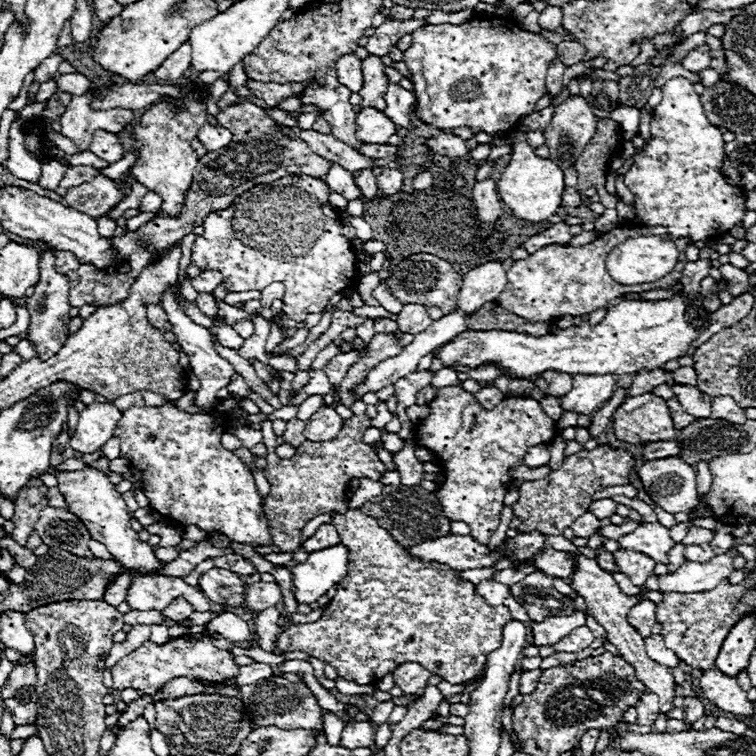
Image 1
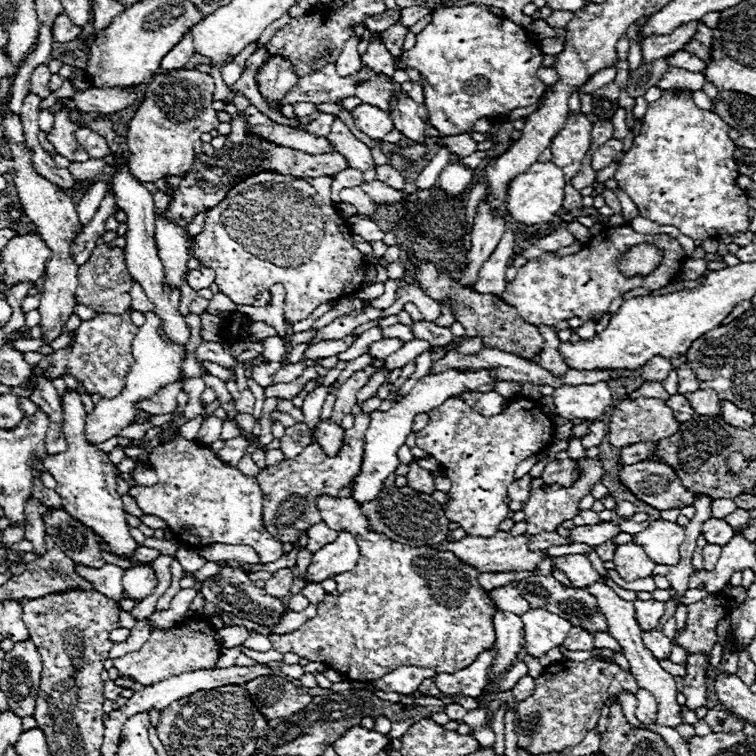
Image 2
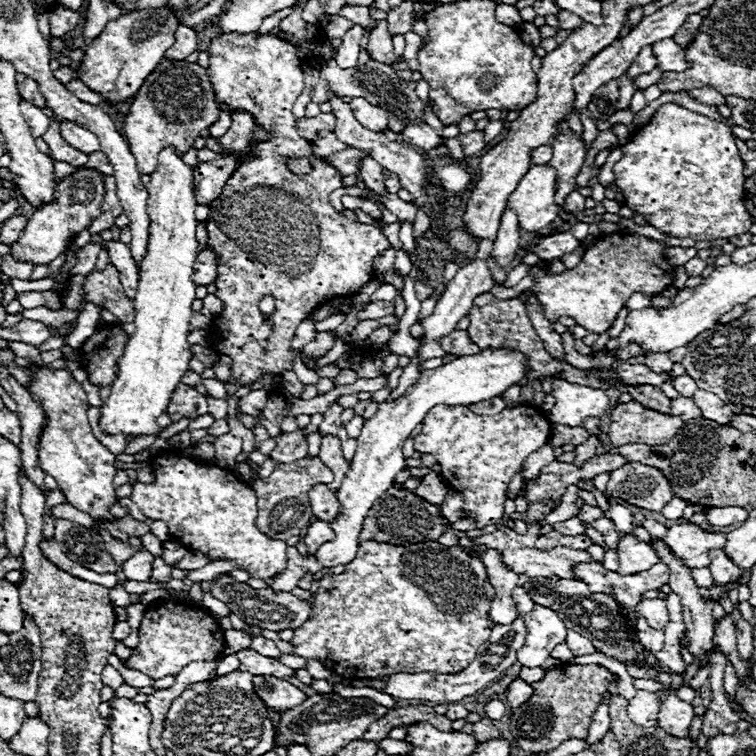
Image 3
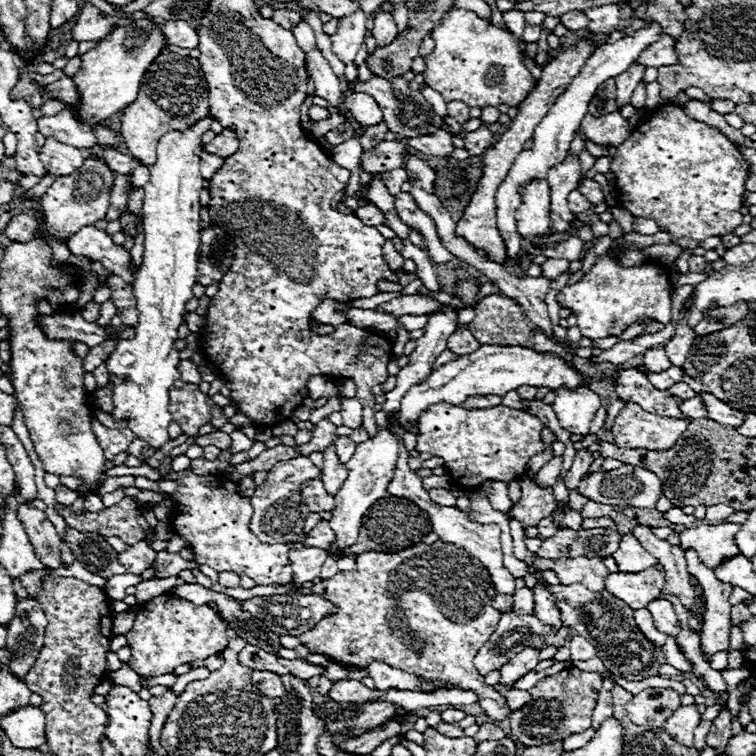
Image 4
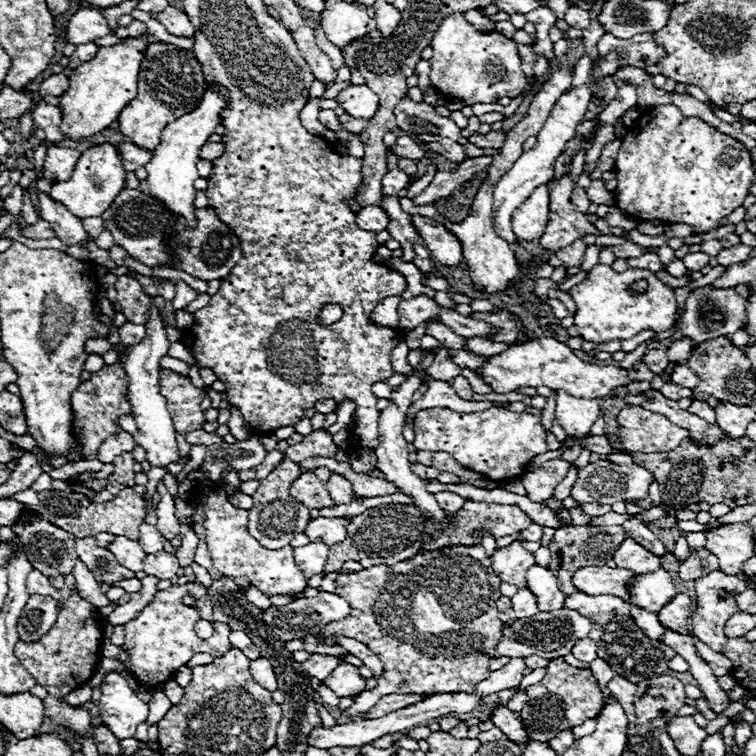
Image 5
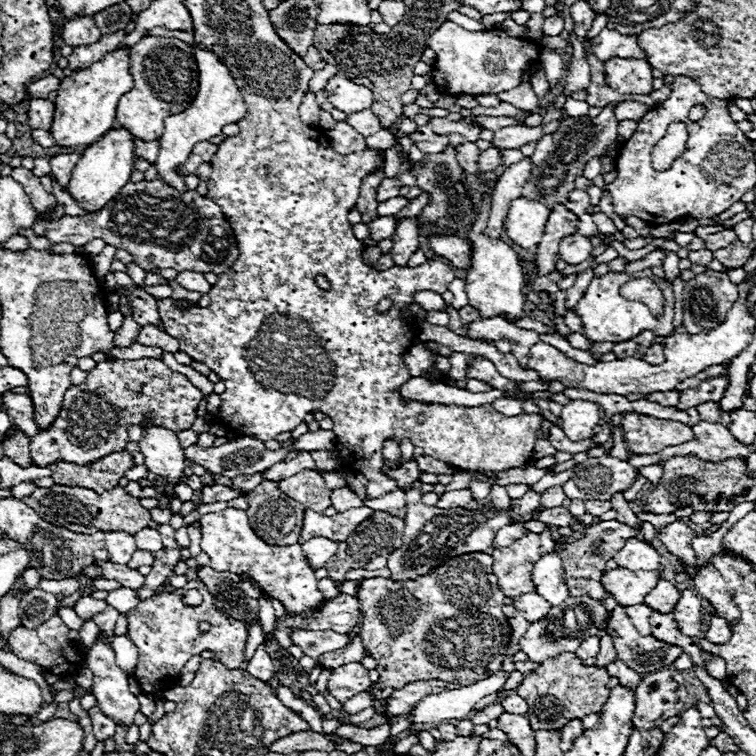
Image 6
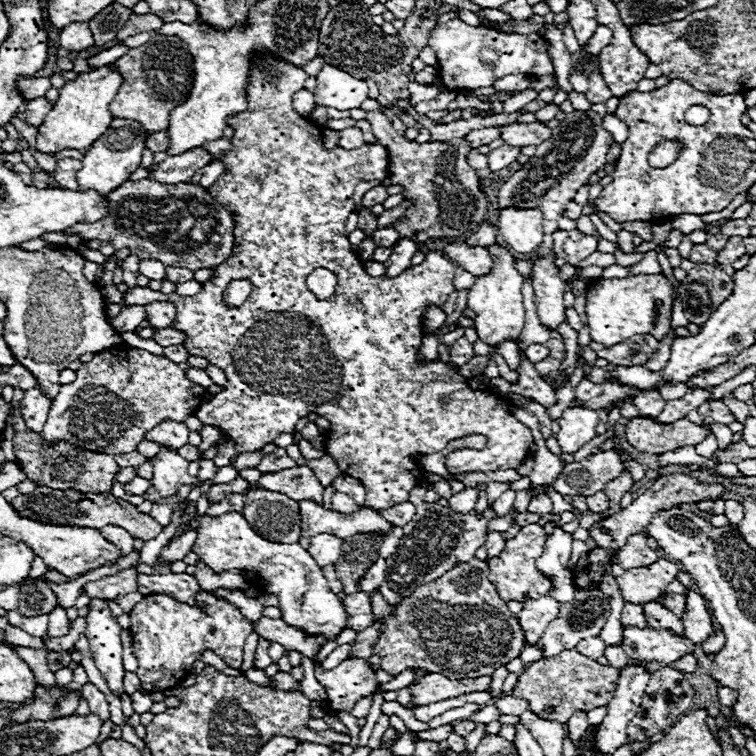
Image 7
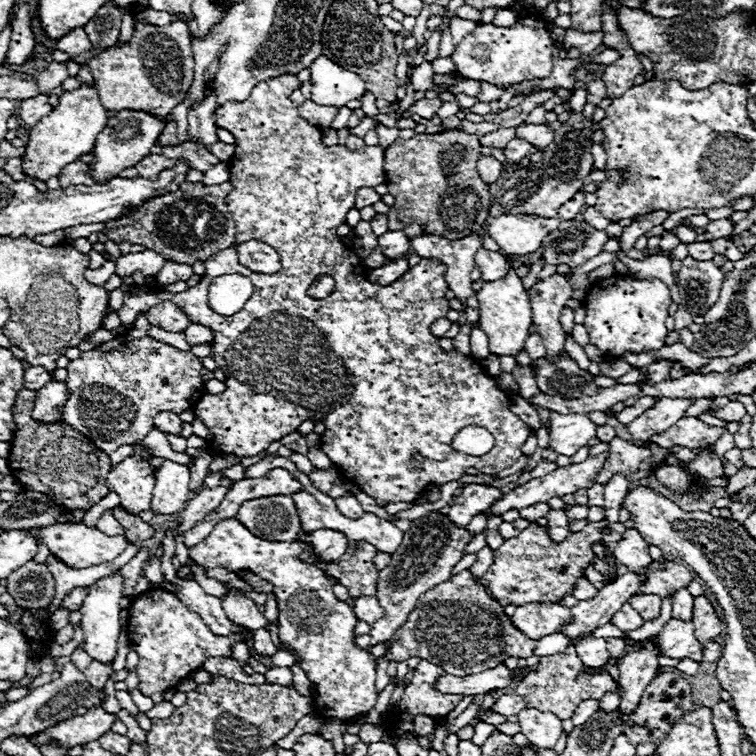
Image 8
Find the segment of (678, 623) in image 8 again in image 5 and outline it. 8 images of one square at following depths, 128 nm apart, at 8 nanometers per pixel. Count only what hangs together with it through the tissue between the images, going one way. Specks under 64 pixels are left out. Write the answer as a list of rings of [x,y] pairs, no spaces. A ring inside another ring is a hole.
[[[584,592],[572,594],[566,598],[564,606],[578,610],[582,616],[588,616],[592,620],[592,630],[590,630],[590,638],[598,644],[598,656],[604,658],[612,670],[616,674],[620,674],[622,678],[630,680],[630,682],[640,682],[646,678],[652,678],[656,674],[664,674],[668,670],[668,662],[674,658],[676,652],[672,652],[672,648],[668,648],[666,644],[662,644],[658,640],[658,648],[652,644],[652,640],[648,640],[642,630],[634,624],[632,616],[630,616],[630,604],[616,598],[616,596],[590,596]]]

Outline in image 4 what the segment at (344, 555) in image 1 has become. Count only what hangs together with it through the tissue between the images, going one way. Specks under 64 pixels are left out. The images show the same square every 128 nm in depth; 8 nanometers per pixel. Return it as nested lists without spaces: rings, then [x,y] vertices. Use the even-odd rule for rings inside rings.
[[[480,346],[474,354],[460,356],[454,362],[432,370],[432,374],[418,386],[410,388],[402,400],[400,408],[400,422],[406,424],[408,420],[418,420],[418,414],[432,404],[448,402],[460,406],[468,396],[504,396],[510,390],[520,386],[534,386],[534,388],[588,388],[582,374],[576,372],[564,358],[552,356],[552,352],[536,352],[534,348],[520,348],[520,346]],[[378,430],[378,434],[362,444],[356,446],[354,456],[350,458],[350,462],[346,462],[348,468],[348,478],[344,482],[344,486],[340,488],[340,492],[336,494],[336,508],[332,510],[332,520],[330,526],[336,532],[336,542],[328,548],[328,552],[332,554],[336,548],[346,548],[352,546],[356,542],[358,536],[358,528],[362,524],[362,518],[366,514],[366,510],[386,494],[386,488],[392,480],[392,472],[394,472],[394,464],[398,458],[398,442],[394,438],[394,434],[390,434],[388,430]]]

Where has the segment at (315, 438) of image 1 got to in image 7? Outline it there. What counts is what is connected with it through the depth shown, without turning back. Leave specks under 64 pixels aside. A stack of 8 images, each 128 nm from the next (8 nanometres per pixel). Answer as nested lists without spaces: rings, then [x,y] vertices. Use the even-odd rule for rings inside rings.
[[[336,492],[336,494],[332,496],[332,510],[348,514],[348,512],[358,512],[360,506],[358,506],[350,496],[346,496],[346,494],[342,494],[342,492]]]

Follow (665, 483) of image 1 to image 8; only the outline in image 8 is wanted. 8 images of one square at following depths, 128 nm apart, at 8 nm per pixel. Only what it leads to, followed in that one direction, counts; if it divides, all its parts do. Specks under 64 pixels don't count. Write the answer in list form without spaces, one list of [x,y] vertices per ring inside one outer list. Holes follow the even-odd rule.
[[[606,452],[600,454],[600,456],[594,456],[594,458],[588,458],[580,464],[568,464],[568,466],[562,466],[562,468],[556,468],[552,474],[544,476],[544,478],[532,478],[530,482],[514,488],[512,492],[504,494],[490,510],[484,510],[486,516],[494,514],[494,516],[502,516],[504,512],[508,510],[522,510],[522,508],[528,508],[532,504],[538,504],[538,502],[548,502],[550,498],[562,498],[566,494],[574,494],[578,488],[590,488],[592,484],[596,484],[596,474],[598,470],[602,468],[604,460],[606,460]]]

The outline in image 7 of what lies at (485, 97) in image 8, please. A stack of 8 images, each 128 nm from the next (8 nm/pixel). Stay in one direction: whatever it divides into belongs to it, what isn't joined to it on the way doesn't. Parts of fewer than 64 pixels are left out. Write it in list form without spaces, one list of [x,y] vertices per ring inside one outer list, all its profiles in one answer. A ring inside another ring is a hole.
[[[504,76],[492,84],[494,90],[498,92],[522,92],[530,86],[530,80],[526,76]]]

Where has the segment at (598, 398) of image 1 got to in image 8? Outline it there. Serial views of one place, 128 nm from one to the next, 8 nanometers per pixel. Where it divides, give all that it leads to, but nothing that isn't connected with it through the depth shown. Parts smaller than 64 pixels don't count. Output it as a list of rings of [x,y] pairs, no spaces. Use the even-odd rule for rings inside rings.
[[[550,412],[550,442],[556,454],[574,456],[578,448],[586,446],[596,436],[596,424],[586,414],[558,414]]]

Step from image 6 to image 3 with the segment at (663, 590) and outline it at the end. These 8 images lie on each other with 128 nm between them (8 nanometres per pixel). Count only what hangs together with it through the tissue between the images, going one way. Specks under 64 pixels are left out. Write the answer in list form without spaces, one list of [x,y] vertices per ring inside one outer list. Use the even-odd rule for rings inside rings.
[[[588,562],[588,564],[578,564],[574,568],[574,574],[578,580],[584,580],[588,588],[592,588],[592,592],[610,594],[626,610],[636,610],[636,606],[642,602],[642,596],[648,590],[656,590],[668,584],[668,566],[664,562],[658,562],[648,572],[638,572],[628,576],[610,572],[598,562]]]

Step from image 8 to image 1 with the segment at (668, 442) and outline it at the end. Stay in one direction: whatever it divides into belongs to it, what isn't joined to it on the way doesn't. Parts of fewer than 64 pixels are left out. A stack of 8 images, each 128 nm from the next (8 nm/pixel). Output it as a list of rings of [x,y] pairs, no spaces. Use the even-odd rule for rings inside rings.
[[[646,392],[636,398],[626,398],[612,416],[614,434],[628,444],[644,444],[652,440],[672,440],[678,436],[666,400]]]

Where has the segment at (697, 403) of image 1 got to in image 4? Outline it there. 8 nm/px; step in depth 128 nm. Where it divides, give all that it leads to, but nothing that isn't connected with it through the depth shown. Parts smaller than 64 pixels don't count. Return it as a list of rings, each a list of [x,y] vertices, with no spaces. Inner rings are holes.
[[[702,394],[702,402],[704,402],[706,410],[708,410],[708,418],[718,422],[718,424],[724,424],[724,426],[730,426],[730,428],[738,428],[744,422],[744,416],[746,416],[744,412],[730,408],[728,404],[724,404],[722,400],[718,400],[712,394]]]

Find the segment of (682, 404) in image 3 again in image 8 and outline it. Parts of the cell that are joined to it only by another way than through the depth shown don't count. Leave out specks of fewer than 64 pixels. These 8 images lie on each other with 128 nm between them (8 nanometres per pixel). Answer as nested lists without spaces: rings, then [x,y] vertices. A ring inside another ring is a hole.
[[[728,402],[724,408],[720,408],[718,412],[714,412],[716,418],[722,418],[724,422],[738,422],[742,416],[746,414],[746,408],[740,402]]]

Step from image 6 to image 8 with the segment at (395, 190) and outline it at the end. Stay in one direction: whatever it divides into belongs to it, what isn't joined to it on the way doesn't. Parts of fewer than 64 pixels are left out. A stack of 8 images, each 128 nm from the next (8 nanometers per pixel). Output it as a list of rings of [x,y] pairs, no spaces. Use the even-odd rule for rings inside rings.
[[[360,188],[360,192],[356,192],[356,210],[362,210],[364,206],[372,206],[374,202],[378,202],[380,196],[374,192],[374,188]]]

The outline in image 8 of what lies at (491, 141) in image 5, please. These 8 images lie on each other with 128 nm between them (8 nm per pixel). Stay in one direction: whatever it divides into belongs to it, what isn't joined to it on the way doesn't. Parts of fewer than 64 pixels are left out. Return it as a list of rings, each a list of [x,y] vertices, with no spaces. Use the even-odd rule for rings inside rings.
[[[520,124],[516,128],[516,138],[528,140],[536,148],[546,148],[554,140],[554,130],[546,124]]]

